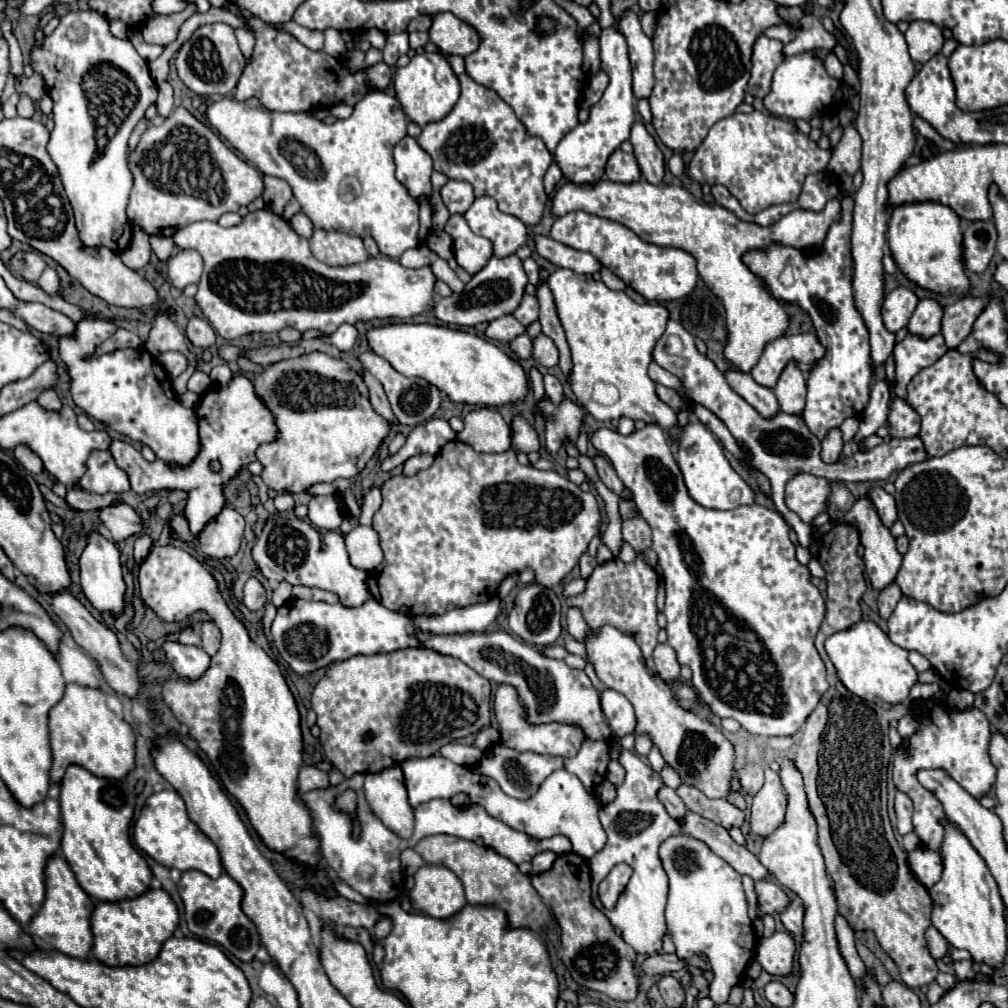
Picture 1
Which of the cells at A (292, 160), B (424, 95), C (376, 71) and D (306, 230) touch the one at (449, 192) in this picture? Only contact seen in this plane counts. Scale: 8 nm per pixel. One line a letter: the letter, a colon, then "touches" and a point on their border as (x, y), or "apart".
A: apart
B: apart
C: apart
D: apart

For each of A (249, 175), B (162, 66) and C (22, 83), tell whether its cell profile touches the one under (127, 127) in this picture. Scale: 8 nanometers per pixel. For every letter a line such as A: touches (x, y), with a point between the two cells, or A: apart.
A: touches (131, 188)
B: touches (151, 75)
C: touches (42, 79)

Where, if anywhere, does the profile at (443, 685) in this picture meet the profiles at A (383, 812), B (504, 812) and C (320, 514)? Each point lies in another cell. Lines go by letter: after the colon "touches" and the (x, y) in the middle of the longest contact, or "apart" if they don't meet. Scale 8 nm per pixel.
A: touches (382, 769)
B: touches (418, 757)
C: apart

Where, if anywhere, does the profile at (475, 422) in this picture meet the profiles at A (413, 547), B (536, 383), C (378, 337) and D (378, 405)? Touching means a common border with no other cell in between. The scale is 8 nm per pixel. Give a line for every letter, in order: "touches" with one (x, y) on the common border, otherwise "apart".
A: touches (479, 451)
B: apart
C: touches (484, 406)
D: apart

